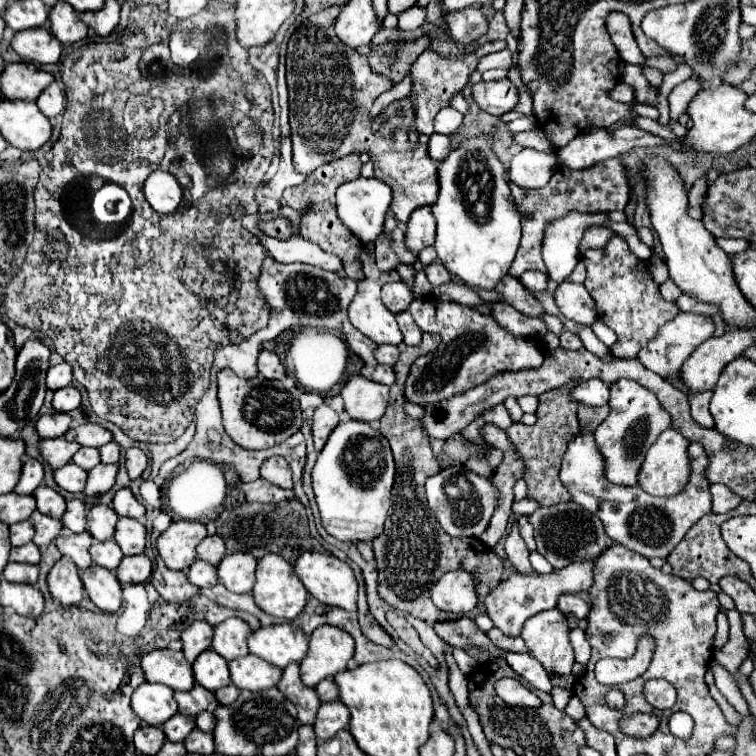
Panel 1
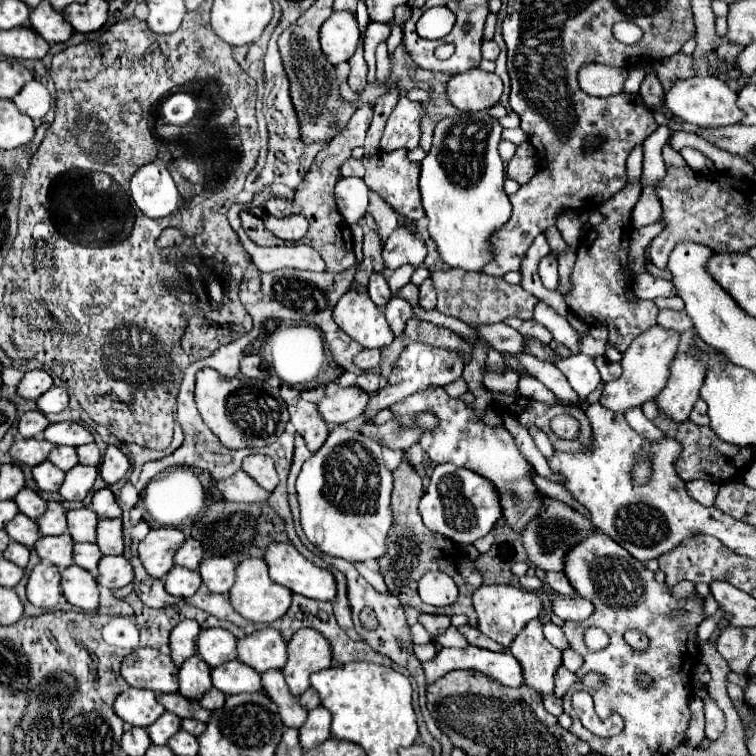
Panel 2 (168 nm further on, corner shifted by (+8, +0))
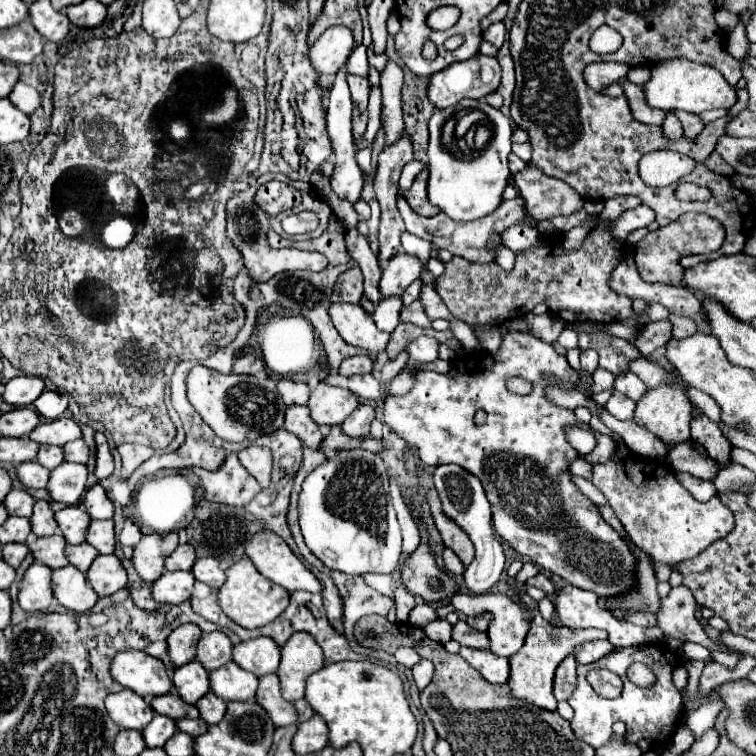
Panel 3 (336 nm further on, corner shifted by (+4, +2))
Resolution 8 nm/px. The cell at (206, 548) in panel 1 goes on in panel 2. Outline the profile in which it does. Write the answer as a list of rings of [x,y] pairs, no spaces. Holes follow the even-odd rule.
[[[190,538],[174,554],[174,564],[176,566],[184,566],[188,570],[196,570],[200,566],[200,562],[202,562],[202,556],[204,556],[204,552],[200,548],[200,542]]]

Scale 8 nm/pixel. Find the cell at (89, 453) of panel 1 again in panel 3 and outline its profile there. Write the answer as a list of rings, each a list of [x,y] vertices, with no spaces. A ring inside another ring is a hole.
[[[40,446],[40,452],[36,460],[46,466],[48,470],[54,470],[64,462],[64,448],[62,446]]]

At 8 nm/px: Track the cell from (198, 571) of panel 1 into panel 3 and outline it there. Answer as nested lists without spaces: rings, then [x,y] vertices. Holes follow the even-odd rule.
[[[164,572],[152,584],[152,596],[162,604],[180,604],[192,596],[194,582],[192,572]]]

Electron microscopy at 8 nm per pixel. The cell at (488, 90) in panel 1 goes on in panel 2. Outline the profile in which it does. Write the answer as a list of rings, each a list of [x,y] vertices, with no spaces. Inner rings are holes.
[[[472,68],[468,72],[454,74],[446,84],[446,94],[450,104],[462,112],[488,110],[498,104],[502,96],[502,80],[496,72]]]

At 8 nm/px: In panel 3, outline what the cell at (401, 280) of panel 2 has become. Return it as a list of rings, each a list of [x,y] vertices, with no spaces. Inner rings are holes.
[[[384,298],[382,302],[378,302],[372,318],[380,330],[394,332],[394,328],[400,322],[400,310],[402,310],[402,298]]]

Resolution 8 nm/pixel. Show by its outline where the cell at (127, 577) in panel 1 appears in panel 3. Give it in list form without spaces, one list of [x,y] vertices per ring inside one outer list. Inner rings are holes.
[[[116,554],[96,556],[96,560],[88,570],[88,582],[92,584],[98,596],[110,596],[126,588],[128,574],[124,566],[120,566],[120,558]]]

